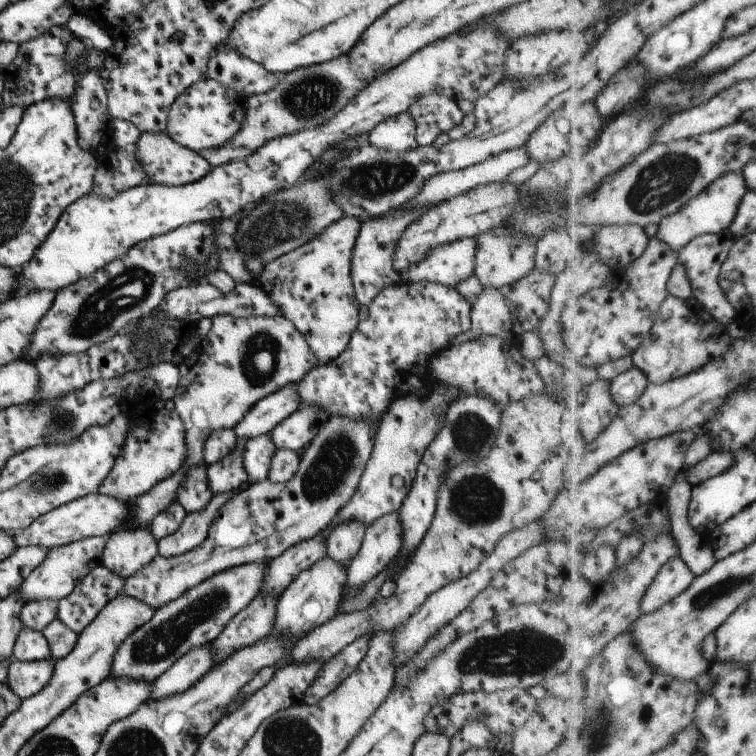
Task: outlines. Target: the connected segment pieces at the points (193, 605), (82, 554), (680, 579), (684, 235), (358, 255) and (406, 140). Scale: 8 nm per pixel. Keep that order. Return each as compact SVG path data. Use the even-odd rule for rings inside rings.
M262 562L246 563L218 572L176 600L155 609L154 616L118 646L109 676L152 682L192 648L211 644L226 624L262 590L265 566Z
M88 537L48 550L48 556L44 559L26 580L19 586L20 596L24 602L30 600L60 600L74 592L74 588L86 574L90 574L93 568L102 565L102 553L106 544L106 537Z
M677 557L670 560L646 593L646 598L642 603L644 614L656 612L665 604L672 603L693 586L697 577L697 573L690 568L684 558Z
M744 172L726 174L712 186L706 188L701 195L689 201L680 212L661 221L657 237L662 242L670 244L674 250L682 251L700 235L720 234L724 230L731 229L734 221L738 218L738 213L741 211L742 203L746 195L749 194L749 190L749 181L746 180Z
M434 204L426 206L426 208L414 208L412 212L395 212L388 213L373 219L368 219L361 223L361 229L352 250L351 258L351 276L355 290L356 300L360 305L369 306L372 299L382 288L397 284L400 275L393 268L392 256L394 256L394 248L400 242L404 230L418 220L424 212L428 212L430 208L434 208Z
M406 112L384 120L368 133L368 142L376 148L390 152L406 152L419 146L415 138L414 118Z

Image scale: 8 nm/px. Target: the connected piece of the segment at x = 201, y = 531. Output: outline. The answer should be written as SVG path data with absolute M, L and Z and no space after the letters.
M236 492L213 494L212 500L200 512L190 512L182 521L180 528L158 541L159 554L170 558L196 548L208 536L210 525L216 516L216 511L222 508Z

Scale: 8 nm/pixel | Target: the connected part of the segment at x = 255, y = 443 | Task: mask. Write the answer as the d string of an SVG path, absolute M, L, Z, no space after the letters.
M270 434L248 439L244 446L244 470L248 472L248 483L267 479L273 454L276 452Z

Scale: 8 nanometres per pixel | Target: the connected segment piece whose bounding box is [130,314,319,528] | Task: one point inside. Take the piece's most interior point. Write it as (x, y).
(240, 361)

